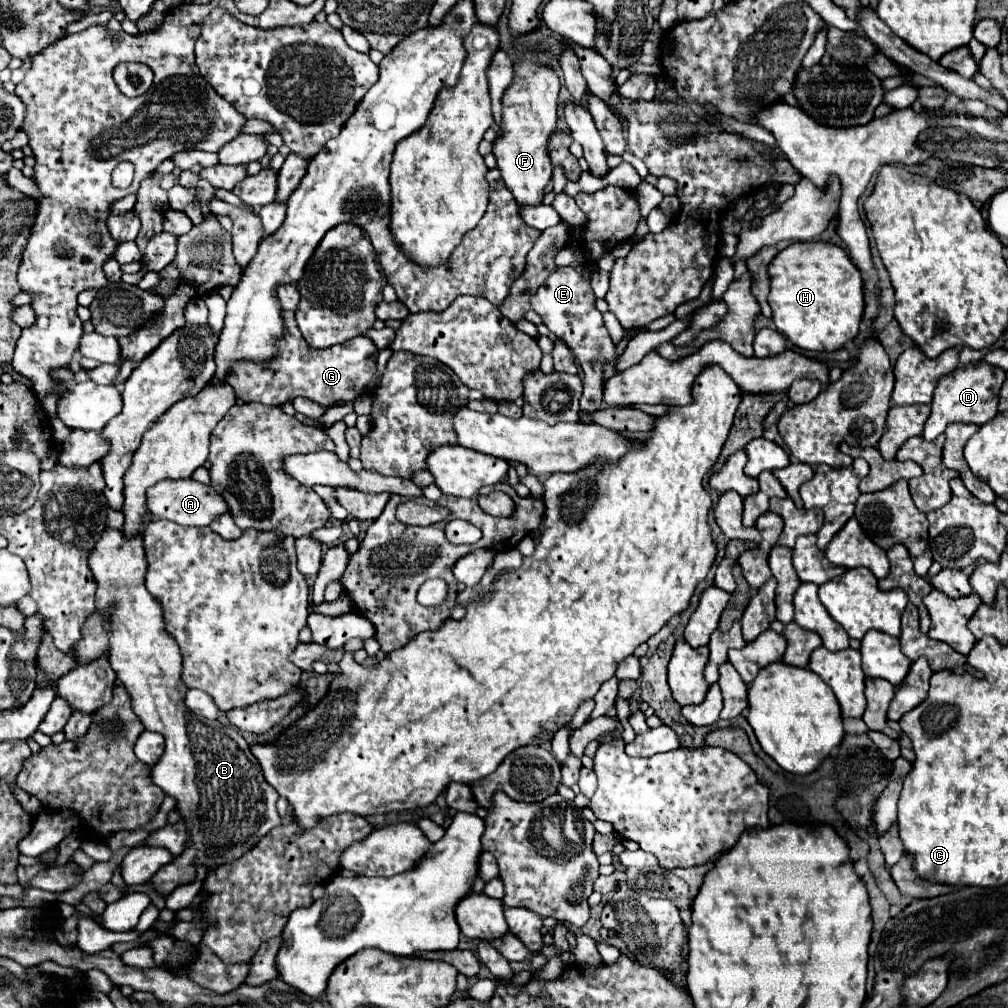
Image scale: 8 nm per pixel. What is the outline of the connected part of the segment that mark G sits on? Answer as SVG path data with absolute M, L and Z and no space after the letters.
M283 311L283 323L285 333L283 339L279 339L279 355L275 359L269 359L265 365L239 361L235 363L235 367L231 367L227 383L235 389L239 399L243 399L245 403L257 401L263 405L281 407L295 397L307 397L321 407L331 407L335 403L355 401L357 397L367 393L369 383L375 379L375 361L379 351L375 343L371 343L371 339L359 335L355 339L349 339L347 343L317 351L307 347L307 341L295 327L293 311Z

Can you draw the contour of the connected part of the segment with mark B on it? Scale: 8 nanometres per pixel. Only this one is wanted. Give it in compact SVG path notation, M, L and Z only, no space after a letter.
M105 529L105 535L97 541L95 549L89 557L89 569L97 581L97 593L95 593L95 605L97 611L105 619L105 627L109 631L109 661L113 671L117 673L117 679L127 687L131 699L133 699L133 711L149 731L157 731L165 737L165 753L161 759L153 765L153 783L157 783L167 795L177 799L177 809L183 815L183 821L189 829L189 843L185 851L173 859L173 863L163 865L149 883L155 887L159 895L169 895L177 885L185 885L195 881L195 869L193 863L205 863L213 869L221 863L229 863L243 855L243 851L249 851L263 835L267 835L273 827L281 823L281 817L277 813L277 799L279 793L265 781L259 761L249 751L247 741L241 737L239 731L235 731L229 725L223 725L221 721L209 721L199 719L197 715L191 715L183 703L183 695L187 687L181 681L181 653L167 635L165 623L163 623L163 607L159 607L159 601L153 599L153 595L145 587L145 573L147 573L147 559L143 549L141 535L135 535L127 539L117 529Z

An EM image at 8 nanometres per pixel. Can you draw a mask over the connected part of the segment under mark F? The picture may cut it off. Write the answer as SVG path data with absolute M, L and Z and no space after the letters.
M513 61L513 81L503 93L503 119L499 123L499 137L493 141L493 155L503 181L519 205L539 205L545 187L551 181L553 169L547 155L549 135L557 129L557 73L541 61Z

